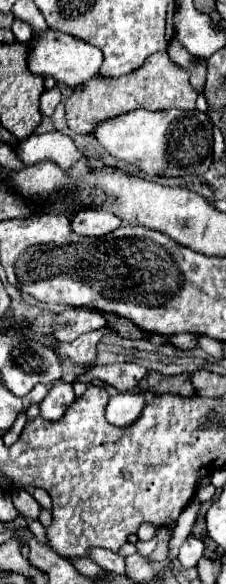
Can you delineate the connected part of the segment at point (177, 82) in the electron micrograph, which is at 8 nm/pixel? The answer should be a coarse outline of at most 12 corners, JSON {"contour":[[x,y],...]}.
{"contour":[[166,51],[138,71],[96,77],[66,101],[66,123],[96,125],[138,107],[192,109],[190,73]]}

